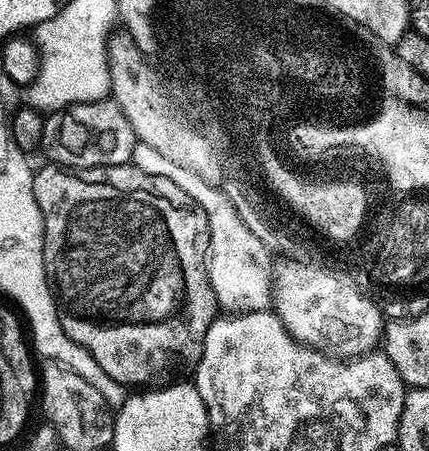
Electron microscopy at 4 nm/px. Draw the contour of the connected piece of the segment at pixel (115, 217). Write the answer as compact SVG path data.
M57 163L45 165L46 166L40 168L37 167L37 169L34 170L34 199L42 213L42 223L44 224L44 264L46 265L46 278L50 281L50 291L54 293L54 303L58 309L58 319L66 335L76 344L80 344L84 347L92 356L92 360L96 360L96 364L100 364L100 368L104 368L104 372L108 372L108 376L112 376L112 380L116 380L123 388L154 388L159 384L170 384L175 380L181 379L183 376L189 375L191 371L197 367L198 362L202 358L204 340L206 339L208 328L220 314L220 303L213 292L212 284L209 280L209 272L207 270L207 250L209 248L210 230L209 218L205 215L204 208L196 202L192 202L188 207L173 205L170 199L158 194L158 186L140 186L140 169L136 166L133 166L130 170L118 170L116 165L95 167L67 167L58 166Z

